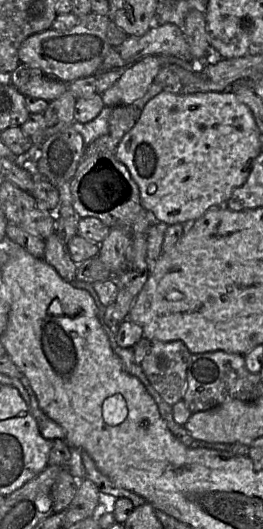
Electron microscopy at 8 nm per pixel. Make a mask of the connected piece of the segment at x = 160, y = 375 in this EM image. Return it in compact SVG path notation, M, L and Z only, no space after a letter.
M142 337L133 350L135 362L162 399L171 406L182 400L192 355L187 346L180 340L162 342Z

